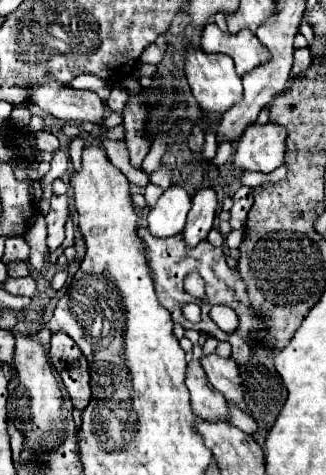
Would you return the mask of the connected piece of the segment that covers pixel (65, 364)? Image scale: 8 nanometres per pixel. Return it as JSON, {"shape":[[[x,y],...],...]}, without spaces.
{"shape":[[[53,332],[51,334],[51,350],[49,358],[59,372],[67,392],[71,394],[73,406],[77,410],[85,410],[85,406],[91,400],[91,388],[89,388],[89,366],[79,350],[79,346],[65,334],[65,332]]]}

